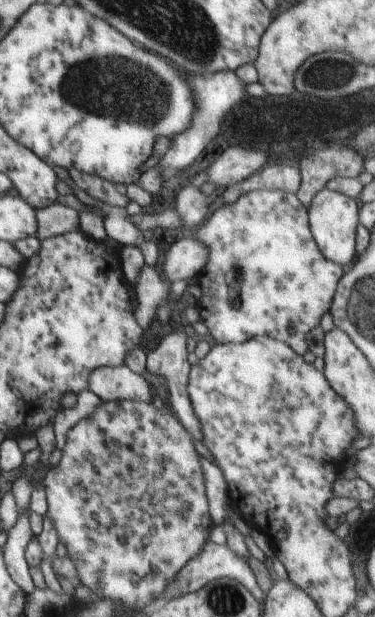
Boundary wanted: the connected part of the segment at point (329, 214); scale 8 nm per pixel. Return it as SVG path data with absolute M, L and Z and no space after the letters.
M325 187L312 198L312 204L307 210L310 229L322 255L342 267L352 262L356 254L356 236L359 224L359 209L355 200L340 192L332 192Z

